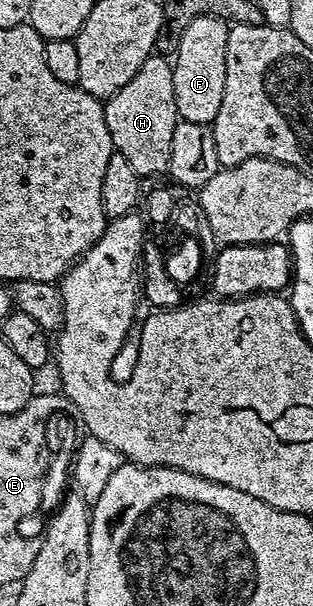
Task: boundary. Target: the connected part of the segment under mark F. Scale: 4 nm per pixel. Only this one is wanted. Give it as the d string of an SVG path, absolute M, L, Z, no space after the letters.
M218 16L194 18L179 33L180 45L176 48L176 60L172 64L174 78L174 98L176 99L176 115L180 120L195 124L211 125L218 114L218 106L222 106L222 90L226 90L226 42L229 25Z

